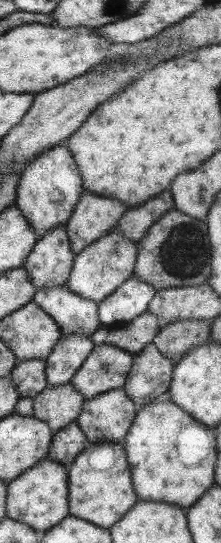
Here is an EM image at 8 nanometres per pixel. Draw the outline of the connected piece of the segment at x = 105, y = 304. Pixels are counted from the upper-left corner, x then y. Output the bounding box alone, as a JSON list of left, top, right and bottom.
[97,275,155,325]

